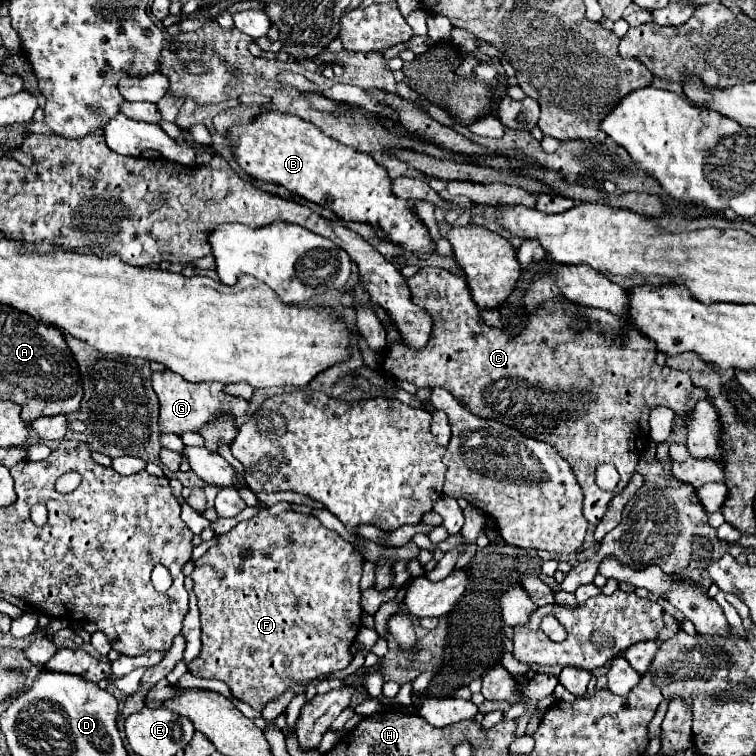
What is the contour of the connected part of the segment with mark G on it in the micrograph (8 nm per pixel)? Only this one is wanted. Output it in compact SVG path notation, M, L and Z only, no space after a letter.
M155 372L151 378L153 390L159 398L159 428L161 434L185 434L185 432L199 432L205 424L209 424L211 420L219 418L219 416L227 416L233 418L235 422L245 418L249 414L249 400L231 396L225 392L223 384L215 384L215 382L187 382L181 376L177 376L175 372Z

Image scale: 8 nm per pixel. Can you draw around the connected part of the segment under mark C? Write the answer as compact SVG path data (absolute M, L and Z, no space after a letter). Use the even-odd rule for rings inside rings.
M421 268L413 278L407 278L405 280L409 290L411 290L411 300L413 304L417 304L419 308L423 308L431 318L433 318L433 336L429 338L429 344L425 344L425 348L421 350L411 350L405 342L391 342L385 350L385 358L383 358L383 364L381 364L381 370L383 374L391 374L391 378L395 380L401 380L401 382L411 382L415 384L417 388L445 388L449 390L457 402L465 404L465 408L469 408L469 412L473 412L477 418L485 418L485 420L499 420L511 428L517 428L519 432L523 432L525 436L531 436L531 438L537 438L537 440L545 440L549 444L553 444L553 448L569 462L569 466L573 468L575 476L577 476L577 482L581 484L581 490L585 494L585 500L583 500L583 516L587 518L589 524L597 526L599 520L603 518L605 510L607 510L607 504L611 502L611 498L621 492L629 478L633 476L635 472L635 464L637 464L637 458L641 454L641 450L645 450L647 446L647 440L649 440L649 412L653 406L667 406L675 412L683 412L685 410L685 404L687 404L687 398L691 394L691 378L687 372L679 372L679 370L671 370L671 368L659 368L655 364L655 342L649 340L645 334L641 334L637 328L633 328L629 322L623 322L623 318L607 312L607 310L597 310L597 308L591 308L591 306L579 306L575 302L571 302L569 298L565 296L555 296L553 300L549 300L547 304L543 304L541 308L535 308L533 312L529 312L527 320L525 320L525 326L521 332L517 332L515 336L509 336L505 330L501 328L491 328L483 322L481 318L481 312L477 308L477 304L473 302L471 298L471 292L467 288L467 282L461 278L461 276L455 276L443 268ZM577 310L581 310L583 314L583 322L585 322L585 328L583 330L577 330L573 328L573 324L577 322ZM601 462L611 462L617 466L619 474L621 474L621 480L617 484L617 488L613 492L605 492L601 490L597 484L595 484L595 468L597 464Z

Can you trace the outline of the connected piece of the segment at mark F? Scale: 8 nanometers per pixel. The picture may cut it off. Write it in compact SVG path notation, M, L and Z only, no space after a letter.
M259 512L239 522L195 562L191 574L201 612L201 656L189 666L189 672L201 678L223 680L233 696L261 710L269 700L283 694L297 682L309 682L317 676L343 670L353 660L351 646L361 622L361 578L363 560L355 546L337 532L325 528L315 516L285 512L277 518Z

